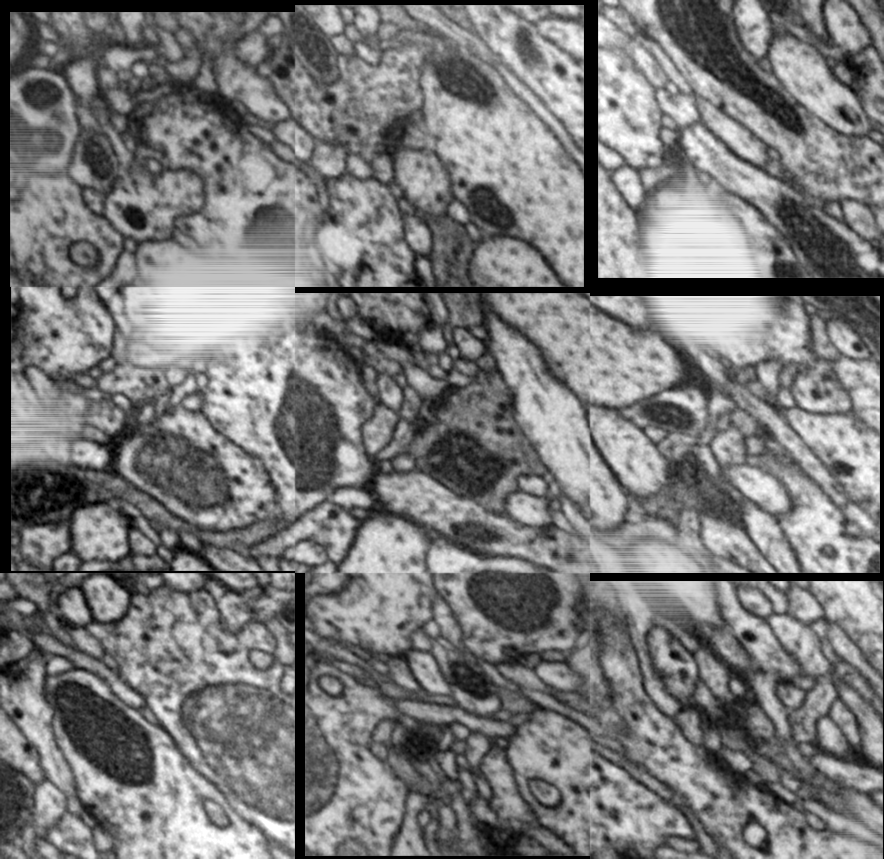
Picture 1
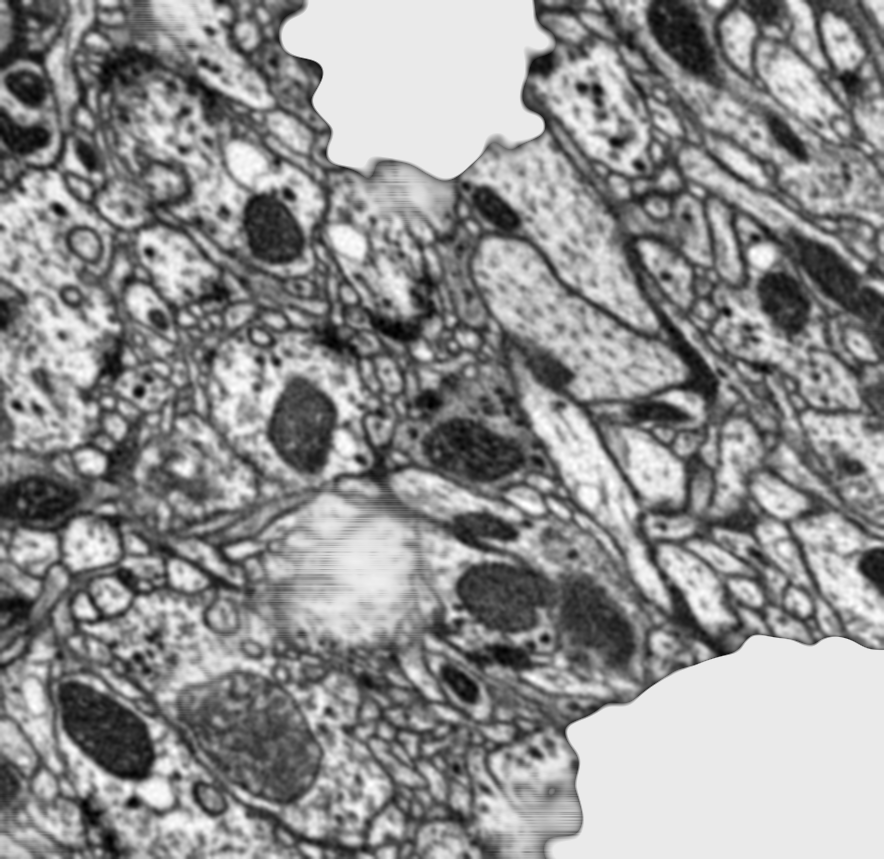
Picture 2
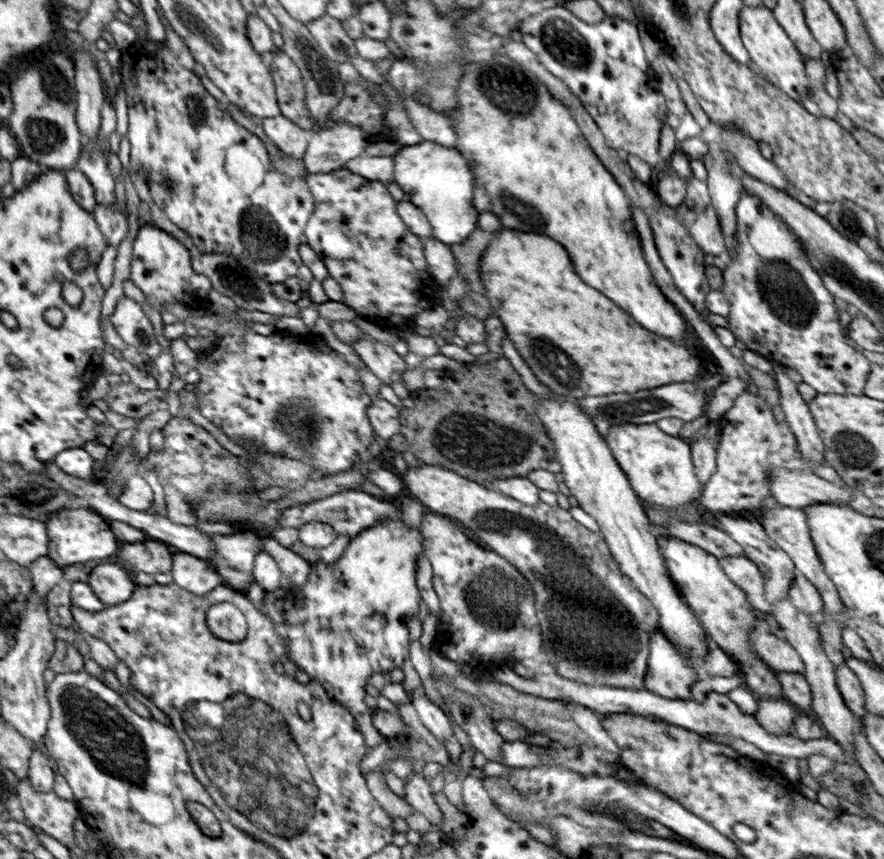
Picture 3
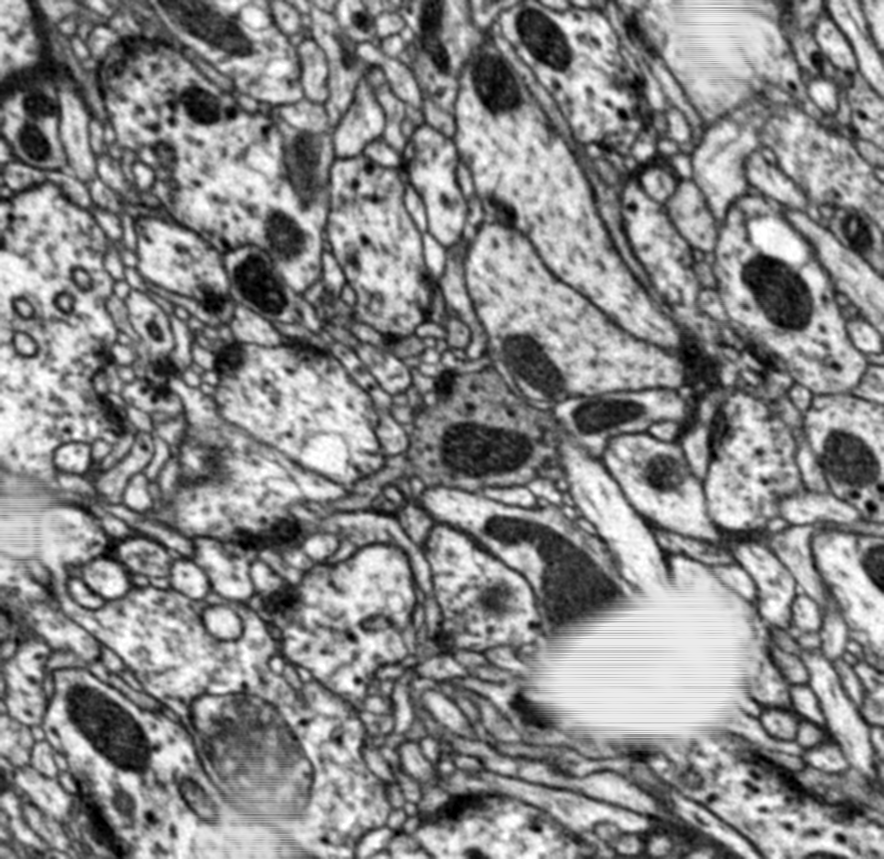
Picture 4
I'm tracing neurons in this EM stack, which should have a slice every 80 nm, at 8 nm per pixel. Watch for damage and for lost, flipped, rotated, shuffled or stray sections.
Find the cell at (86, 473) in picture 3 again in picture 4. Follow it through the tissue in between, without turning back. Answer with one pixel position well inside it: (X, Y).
(74, 457)

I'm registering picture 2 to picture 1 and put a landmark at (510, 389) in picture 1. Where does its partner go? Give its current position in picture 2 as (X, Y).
(511, 387)

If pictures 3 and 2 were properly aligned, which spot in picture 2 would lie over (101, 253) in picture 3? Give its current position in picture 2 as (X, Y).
(109, 240)

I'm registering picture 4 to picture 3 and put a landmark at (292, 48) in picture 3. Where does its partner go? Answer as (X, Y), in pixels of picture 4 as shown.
(316, 28)

